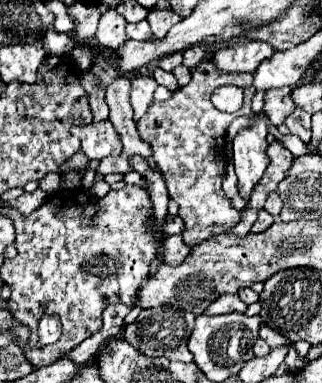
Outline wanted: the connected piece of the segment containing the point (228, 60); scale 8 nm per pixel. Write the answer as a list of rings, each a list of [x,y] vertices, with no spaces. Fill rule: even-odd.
[[[249,41],[219,49],[211,61],[223,73],[255,73],[259,63],[273,55],[273,47],[263,41]]]

